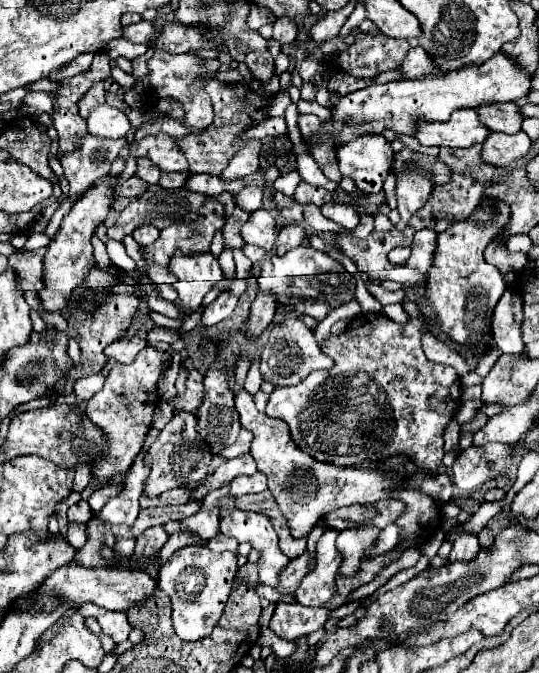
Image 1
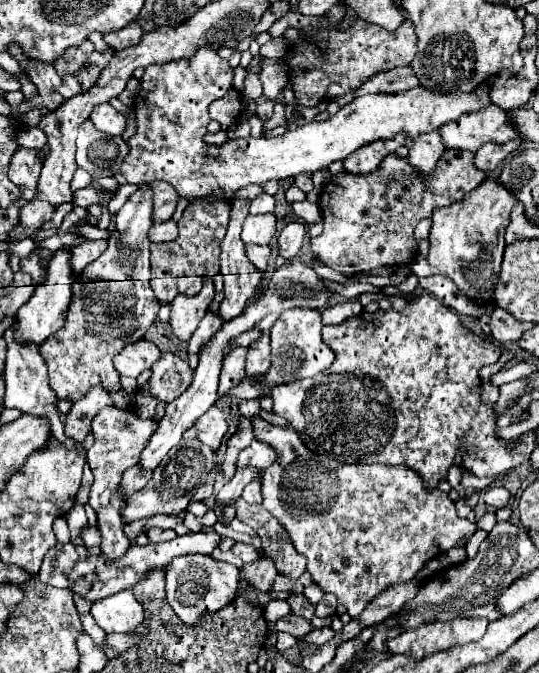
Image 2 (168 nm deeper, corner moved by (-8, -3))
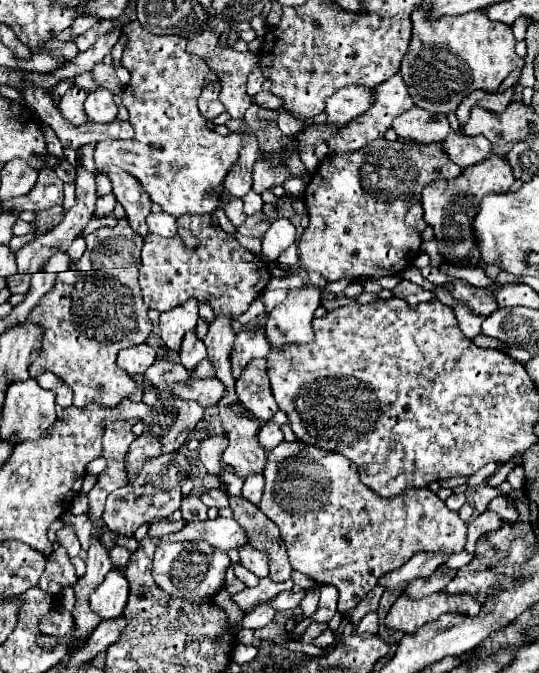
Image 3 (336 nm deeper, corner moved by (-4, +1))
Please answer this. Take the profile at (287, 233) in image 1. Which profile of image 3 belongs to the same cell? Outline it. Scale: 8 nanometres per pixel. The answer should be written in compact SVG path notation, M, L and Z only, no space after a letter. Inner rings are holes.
M278 218L272 222L270 230L262 238L262 254L268 256L272 262L278 260L278 256L296 242L296 228L288 218Z

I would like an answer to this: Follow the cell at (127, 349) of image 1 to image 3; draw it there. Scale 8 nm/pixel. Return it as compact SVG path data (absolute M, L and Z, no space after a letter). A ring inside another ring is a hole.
M138 344L134 348L126 348L118 352L116 364L128 374L144 374L146 368L156 360L156 352L148 344Z

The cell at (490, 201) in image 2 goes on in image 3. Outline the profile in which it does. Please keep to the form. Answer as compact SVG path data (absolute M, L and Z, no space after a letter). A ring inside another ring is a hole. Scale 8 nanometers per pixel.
M490 156L480 164L474 164L462 172L462 178L454 180L438 180L424 188L422 206L424 220L436 234L436 242L440 248L442 262L458 262L458 266L480 266L478 262L478 242L474 242L474 218L478 214L478 206L486 194L502 194L514 184L514 176L510 166L500 156Z

